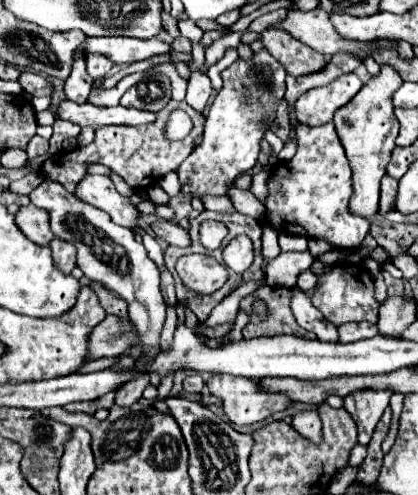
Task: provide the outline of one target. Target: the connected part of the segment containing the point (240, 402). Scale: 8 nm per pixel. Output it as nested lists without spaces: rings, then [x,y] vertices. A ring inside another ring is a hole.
[[[213,374],[207,388],[213,396],[223,400],[225,414],[235,424],[253,424],[289,406],[287,396],[267,394],[259,388],[257,380],[251,378]]]

